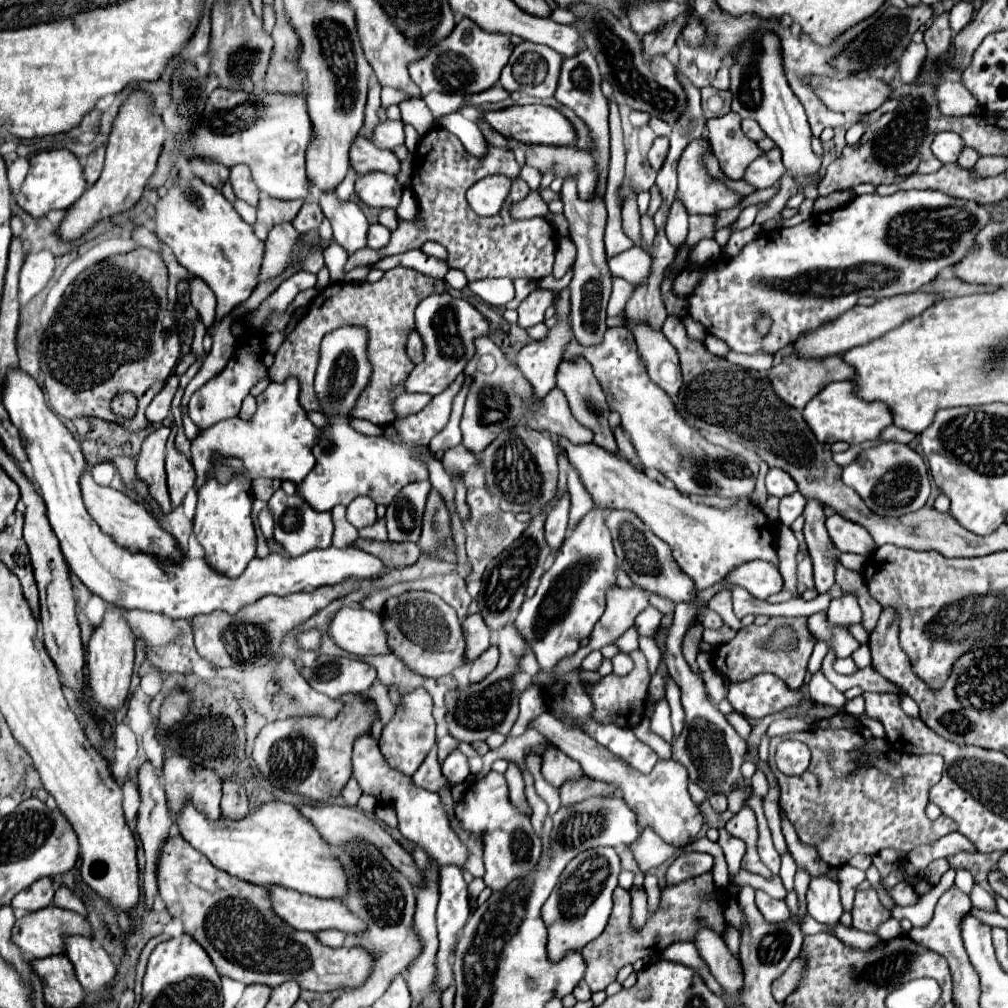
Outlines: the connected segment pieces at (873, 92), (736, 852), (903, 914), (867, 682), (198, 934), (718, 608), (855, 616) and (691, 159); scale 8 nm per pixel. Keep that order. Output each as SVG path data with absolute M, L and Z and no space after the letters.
M821 78L815 82L815 90L819 98L833 112L857 112L869 114L879 110L889 98L893 88L879 78Z
M719 828L719 840L717 844L723 848L727 866L729 866L729 876L737 876L737 872L741 870L741 858L745 854L745 844L739 838L733 838L731 834L727 834L725 828Z
M949 868L949 870L941 876L941 880L939 880L927 894L923 894L923 896L919 898L917 904L905 906L905 908L893 906L893 908L889 910L891 916L897 918L897 920L907 918L907 920L913 922L913 926L925 926L925 924L933 918L933 908L935 908L939 896L953 884L953 880L955 880L955 868Z
M827 652L825 660L823 660L823 674L825 678L837 688L837 690L849 690L849 688L860 687L863 692L880 692L899 694L900 689L887 679L882 677L872 666L851 674L851 676L841 676L833 670L833 662L835 662L835 654Z
M181 836L165 842L157 878L163 902L169 914L183 922L185 934L193 936L205 948L221 976L239 980L245 986L265 984L273 988L295 980L305 990L331 992L363 986L375 968L375 956L367 948L329 948L323 946L313 932L289 928L289 924L275 914L265 888L215 868Z
M719 592L717 596L713 596L713 600L709 600L707 608L709 608L709 610L715 610L717 614L721 614L723 620L725 620L725 624L727 624L729 628L733 628L735 632L743 630L741 620L737 620L737 616L735 616L733 610L731 610L731 592Z
M843 594L843 598L839 598L839 600L833 600L827 610L827 616L833 626L841 626L847 630L849 630L849 626L863 622L859 604L857 604L855 596L849 596L849 594Z
M703 136L701 140L695 140L693 144L689 144L689 148L685 148L685 152L683 152L681 160L679 160L679 168L677 168L679 170L679 188L677 188L675 198L685 206L687 214L713 214L713 212L719 212L719 210L725 210L725 208L733 208L741 200L739 194L735 194L733 190L725 188L719 180L713 180L711 176L707 176L707 172L701 168L699 156L707 148L711 150L711 144Z

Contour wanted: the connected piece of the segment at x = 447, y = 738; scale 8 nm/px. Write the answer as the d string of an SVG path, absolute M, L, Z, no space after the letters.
M445 734L443 738L439 738L437 746L439 746L439 760L443 760L449 752L453 752L457 748L457 740L451 734Z

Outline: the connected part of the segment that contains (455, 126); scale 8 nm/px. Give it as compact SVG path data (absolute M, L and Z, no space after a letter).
M453 112L447 116L441 116L437 120L437 126L447 128L449 132L457 134L463 142L463 146L471 152L471 154L483 154L485 152L485 138L481 134L481 130L477 128L477 124L473 120L467 120L465 116L461 116L461 112Z

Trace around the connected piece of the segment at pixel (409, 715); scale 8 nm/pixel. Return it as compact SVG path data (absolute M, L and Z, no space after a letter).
M415 688L413 692L407 692L401 696L401 704L395 706L393 718L387 722L387 726L381 732L379 748L389 766L407 772L407 776L413 776L431 746L435 744L435 720L433 720L433 702L431 696L425 692L425 688Z

